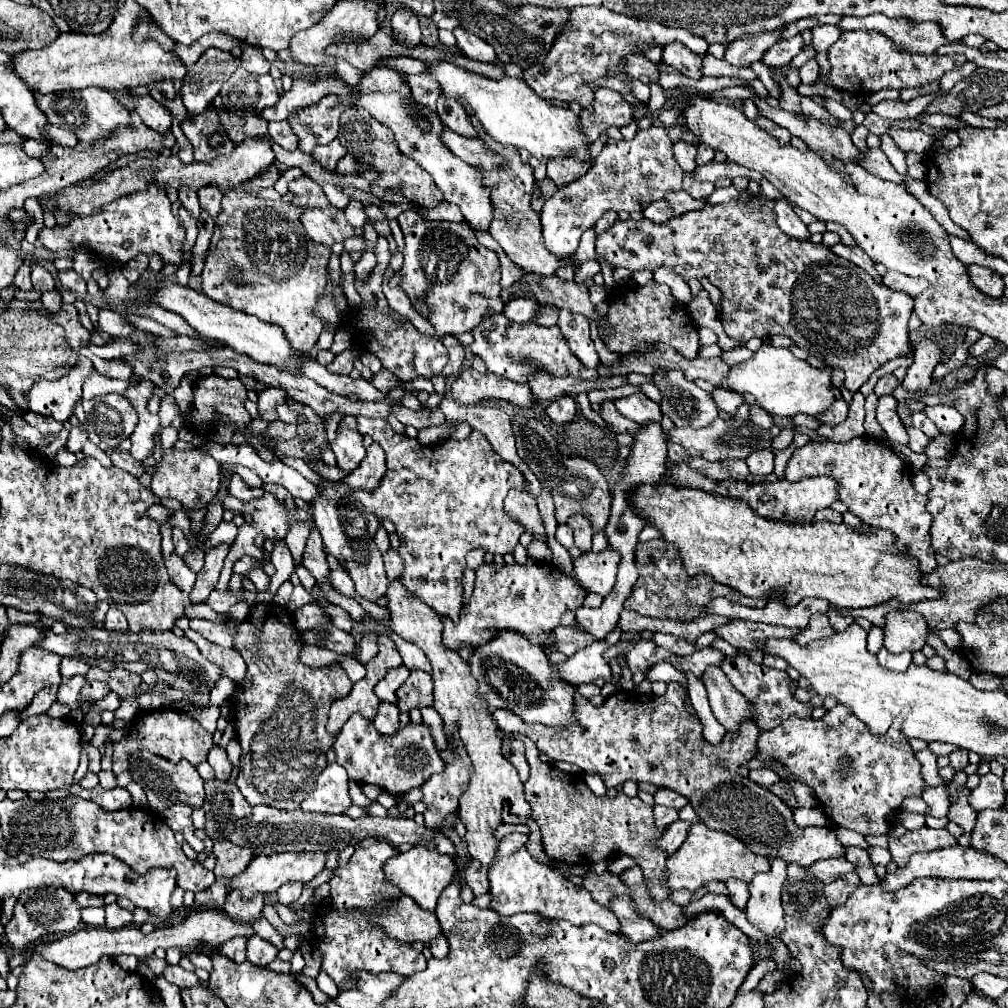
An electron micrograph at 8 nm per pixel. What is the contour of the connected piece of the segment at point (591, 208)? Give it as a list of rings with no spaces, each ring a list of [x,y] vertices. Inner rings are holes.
[[[652,124],[648,130],[640,130],[634,140],[610,140],[582,180],[558,188],[558,192],[544,202],[540,224],[546,250],[558,258],[574,254],[582,232],[592,228],[604,212],[642,212],[668,192],[682,190],[682,176],[684,170],[674,160],[672,140],[664,126]],[[610,170],[618,170],[618,178],[614,178]]]

